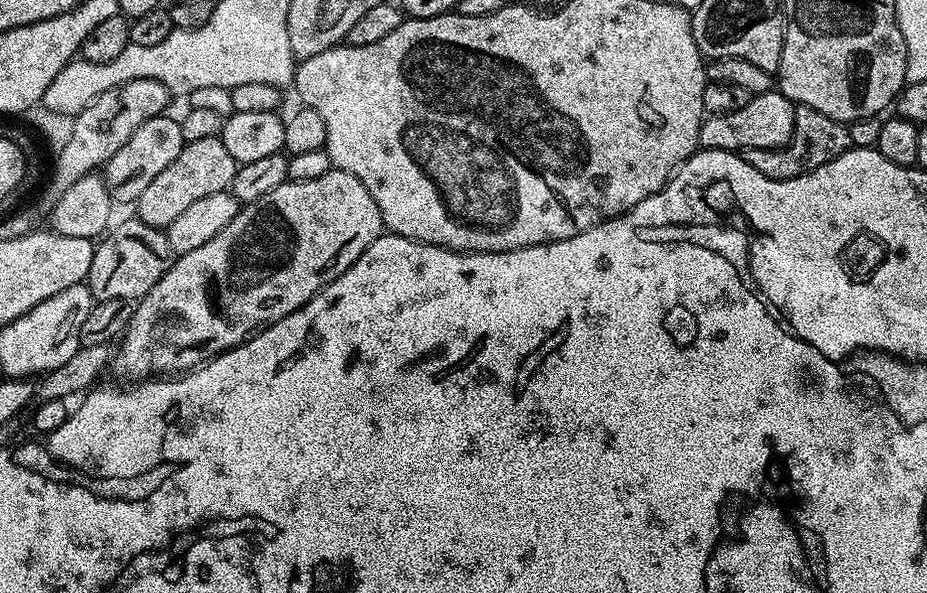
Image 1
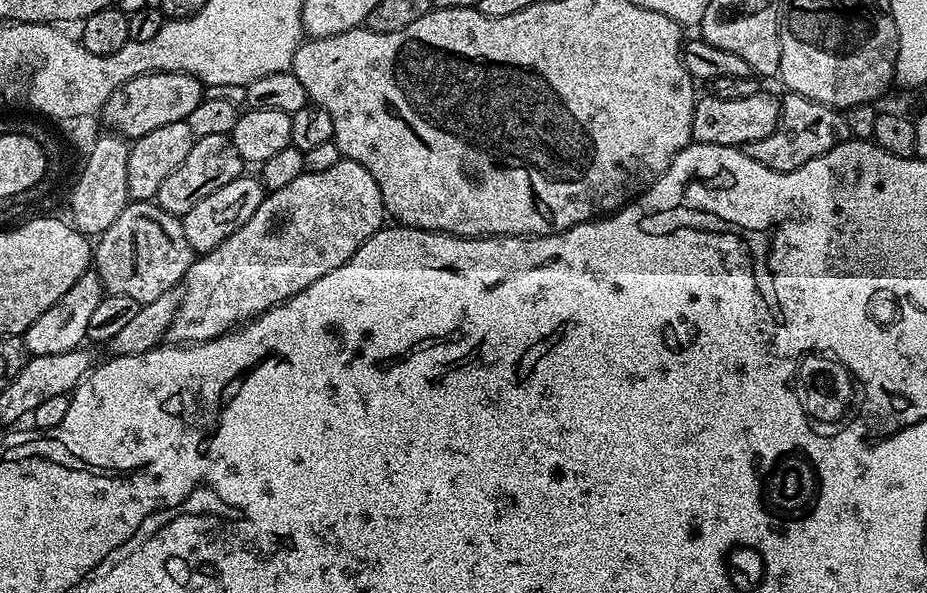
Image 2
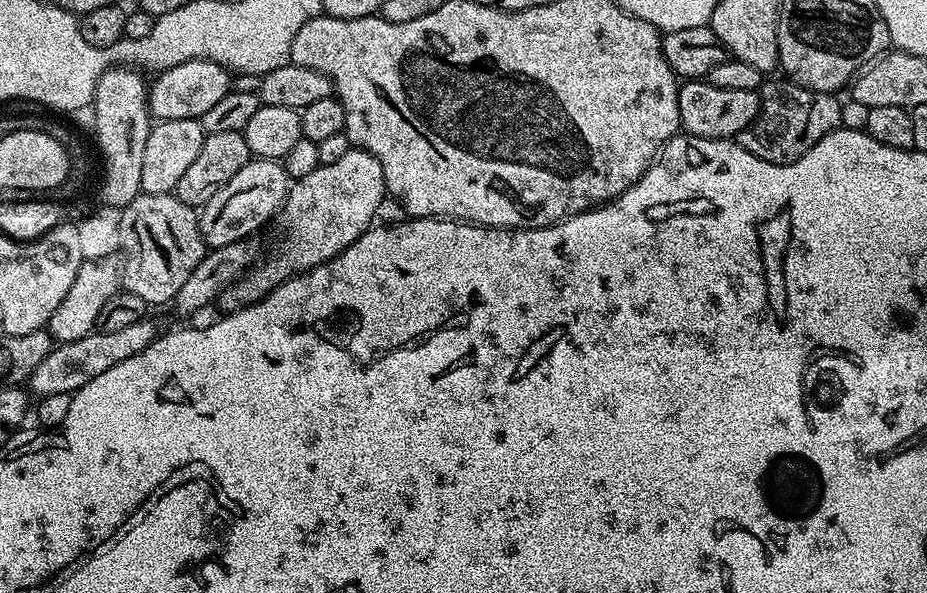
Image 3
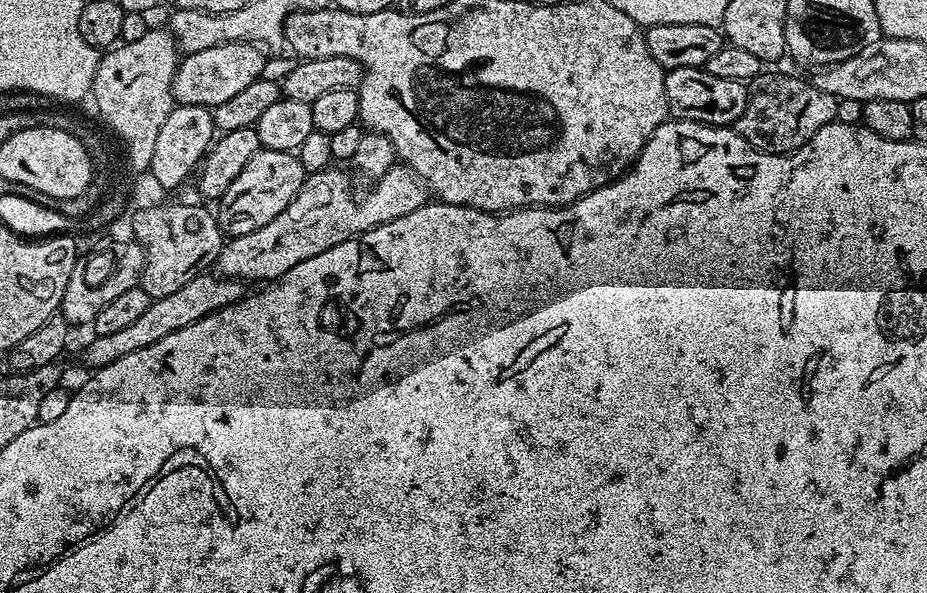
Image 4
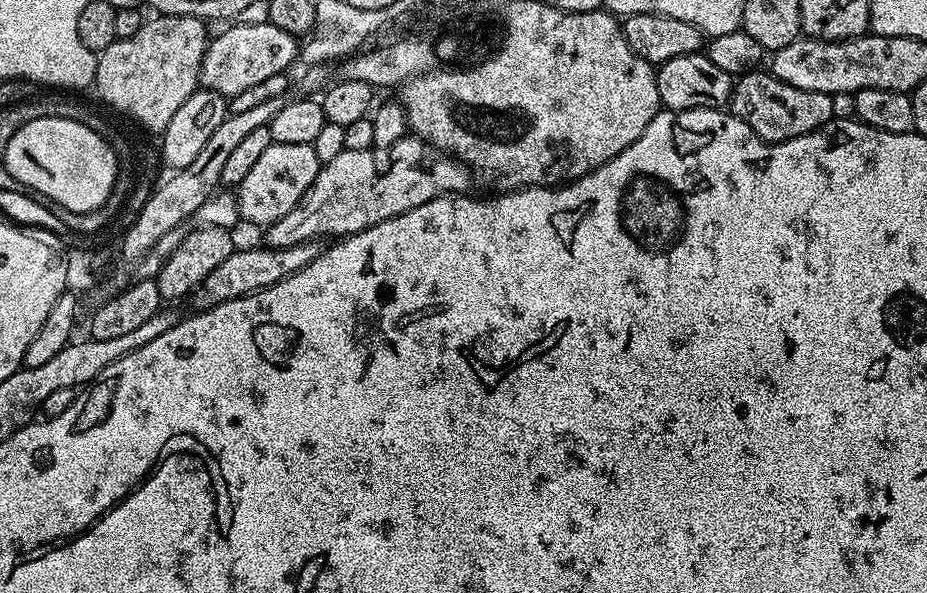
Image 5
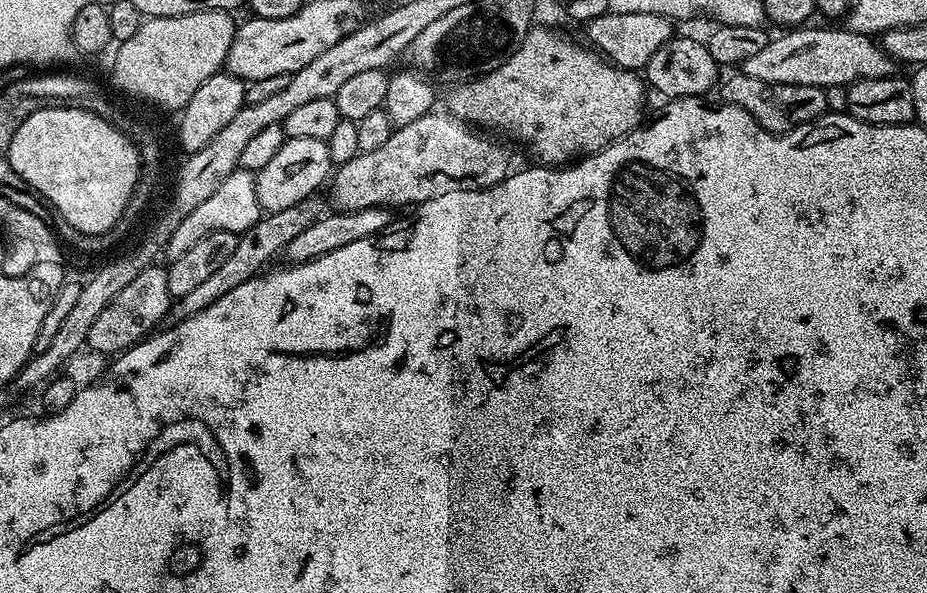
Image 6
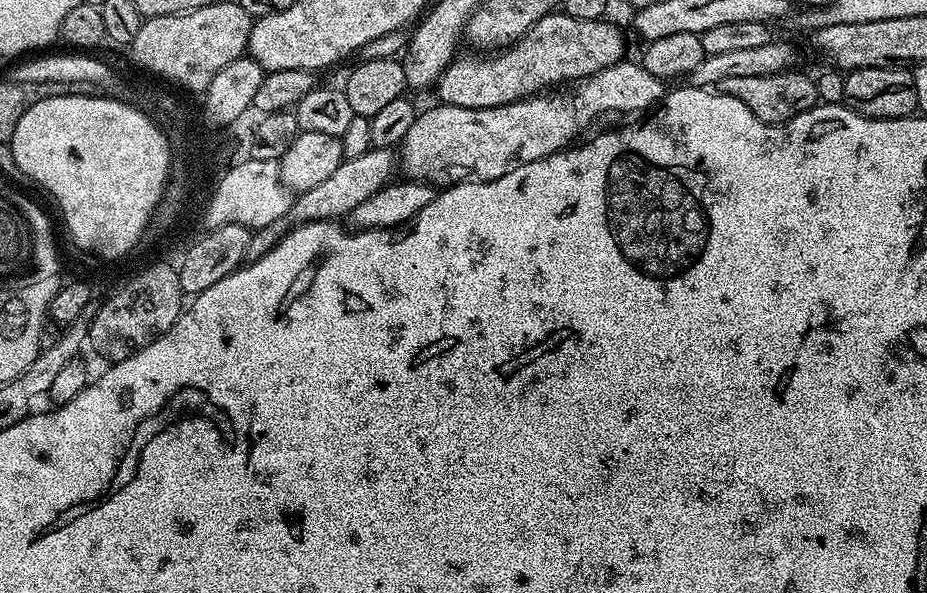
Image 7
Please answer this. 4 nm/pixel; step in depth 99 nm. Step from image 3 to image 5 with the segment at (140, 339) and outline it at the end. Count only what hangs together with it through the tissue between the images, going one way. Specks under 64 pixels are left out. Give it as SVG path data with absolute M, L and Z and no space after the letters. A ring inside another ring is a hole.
M307 240L298 246L286 246L285 248L248 248L245 252L234 250L218 270L214 270L207 278L191 293L190 300L197 305L197 309L213 308L222 302L230 302L239 296L248 296L251 292L257 292L263 288L274 286L310 266L314 258L318 258L322 251L320 240Z

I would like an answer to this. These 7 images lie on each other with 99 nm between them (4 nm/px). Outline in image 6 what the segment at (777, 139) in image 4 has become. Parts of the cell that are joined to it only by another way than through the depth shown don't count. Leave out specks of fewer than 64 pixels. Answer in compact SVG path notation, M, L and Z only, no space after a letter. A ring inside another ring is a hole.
M743 70L737 71L737 76L726 80L719 85L719 99L730 106L746 110L746 114L750 114L750 118L754 118L754 122L758 122L758 126L762 126L768 132L789 132L806 122L817 120L819 116L828 112L826 94L824 89L818 86L762 82L762 78L750 78Z

